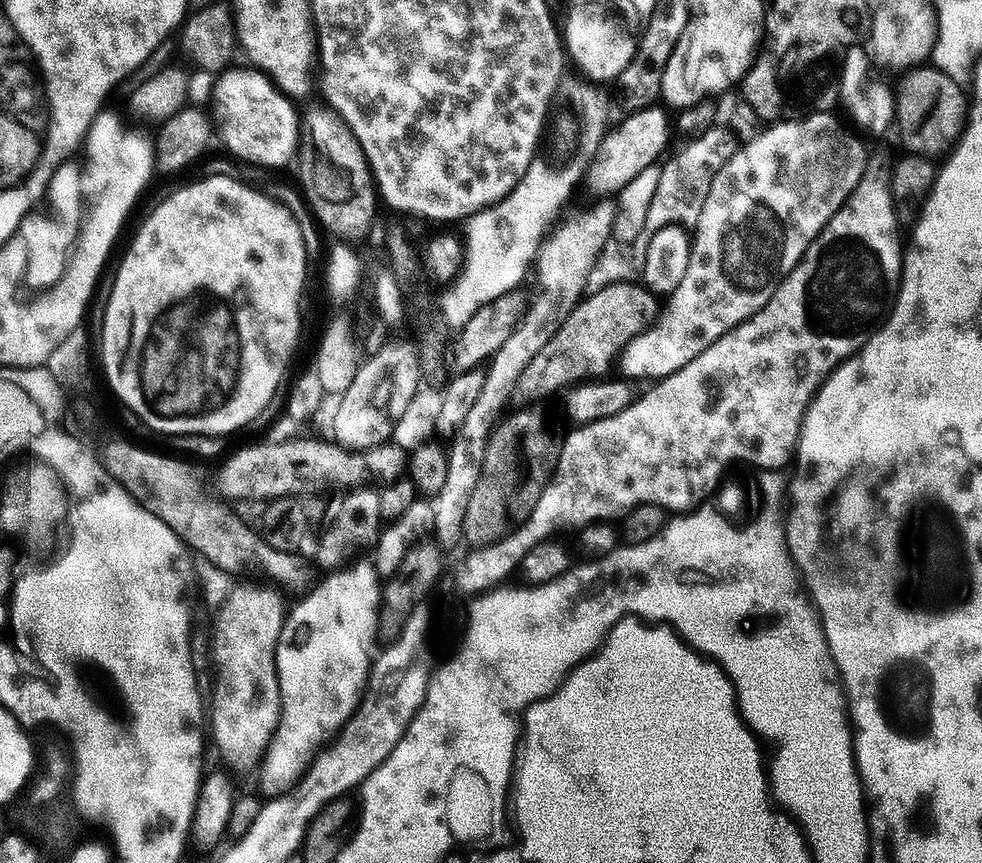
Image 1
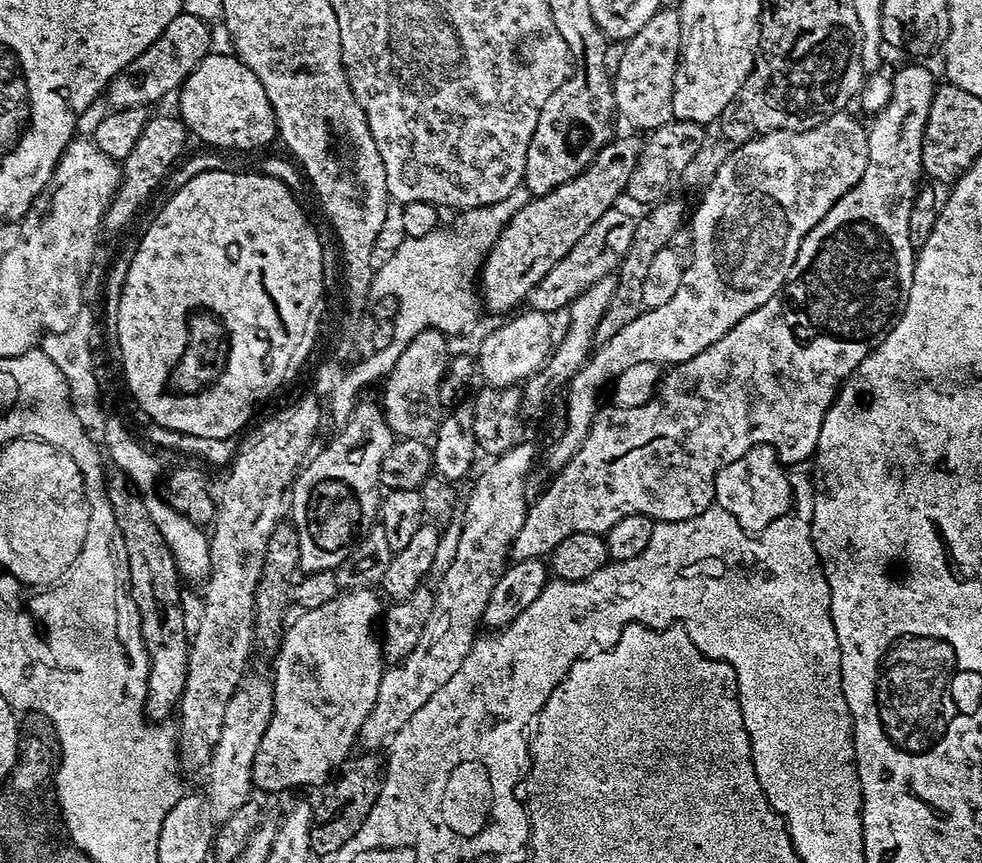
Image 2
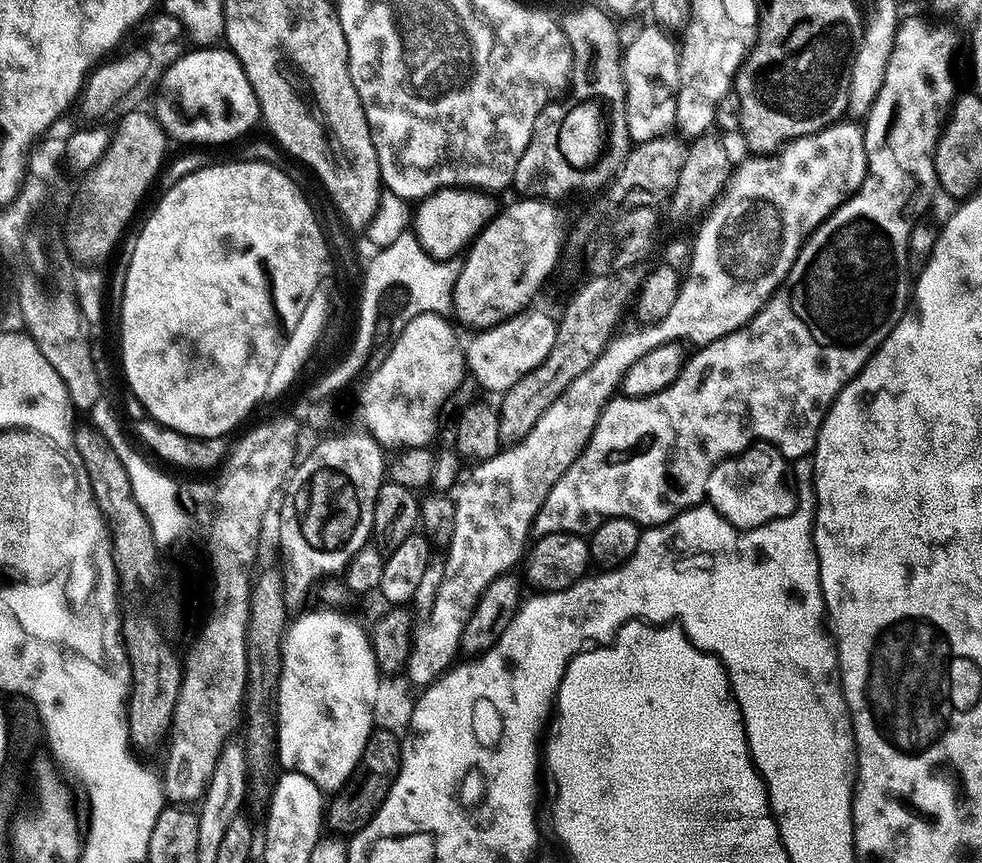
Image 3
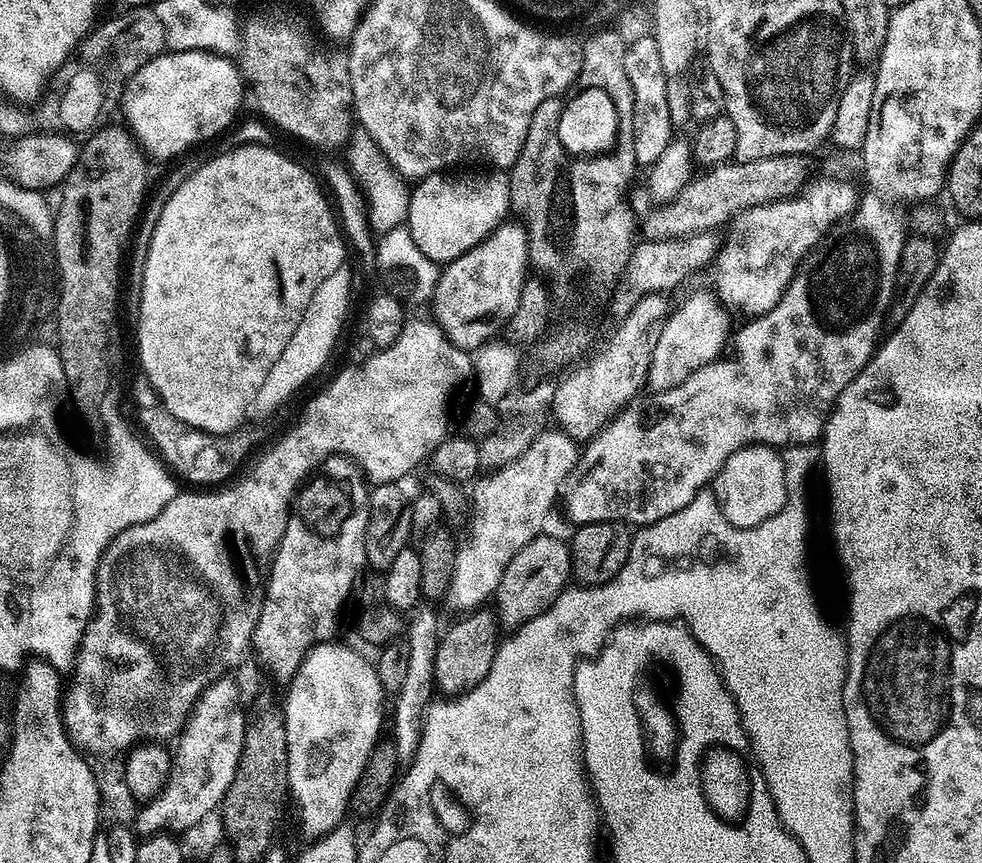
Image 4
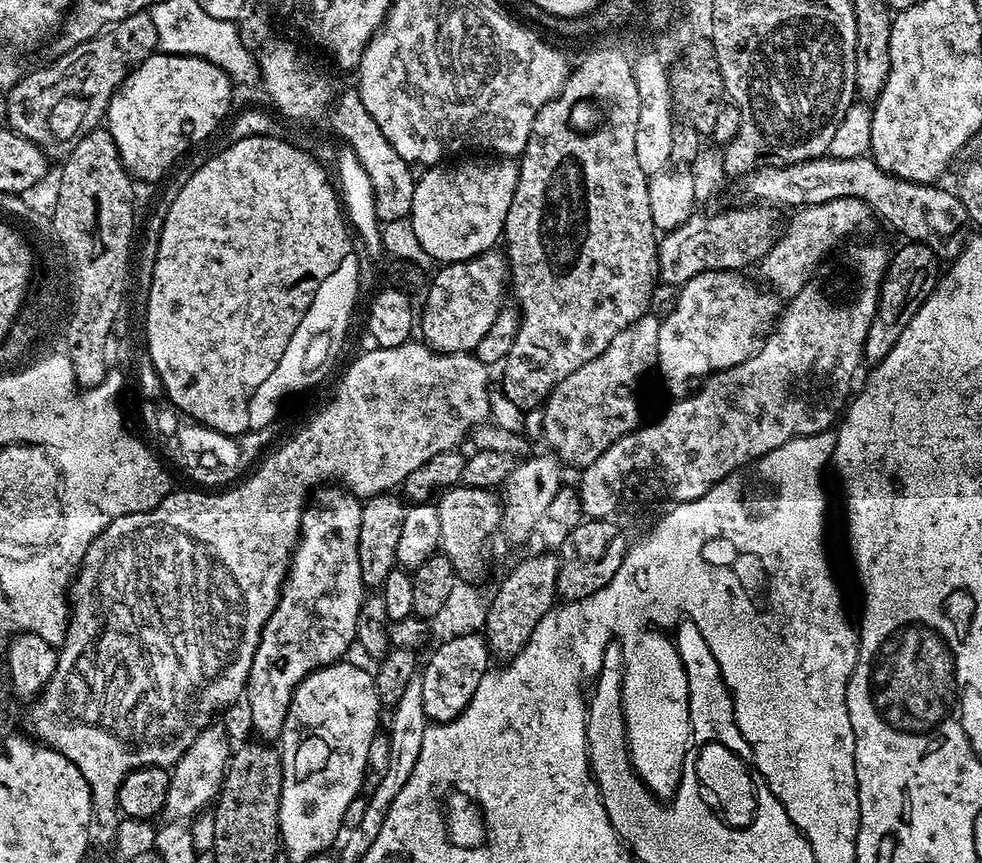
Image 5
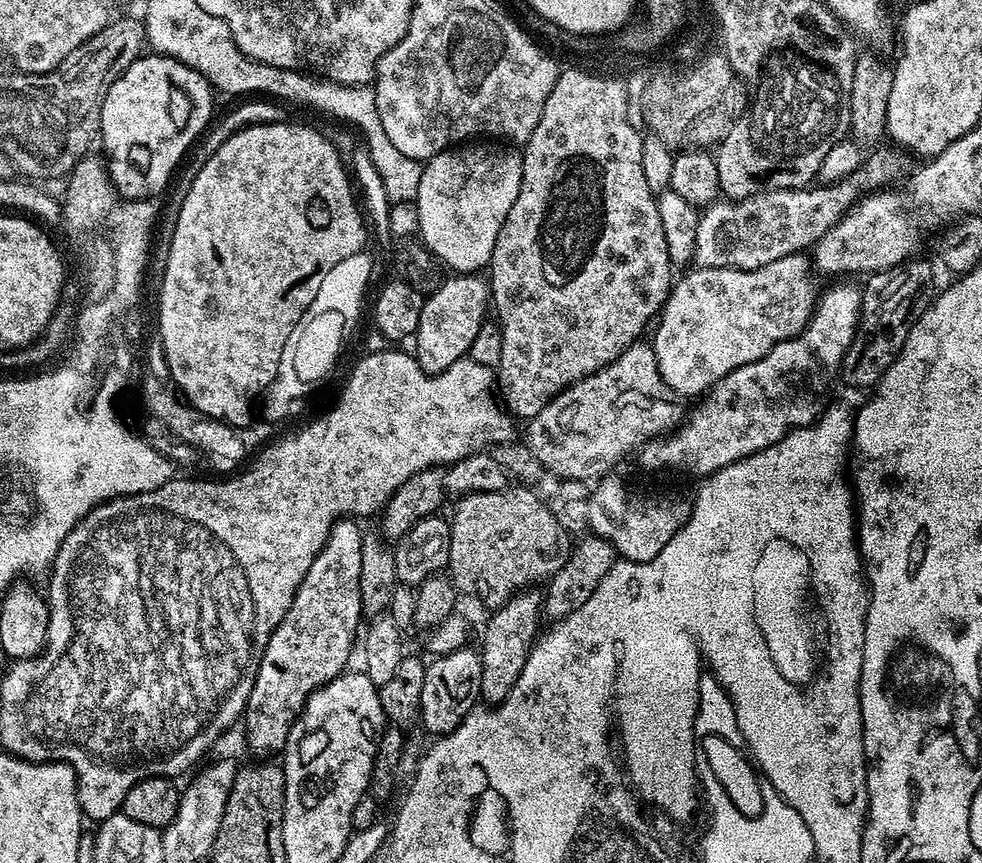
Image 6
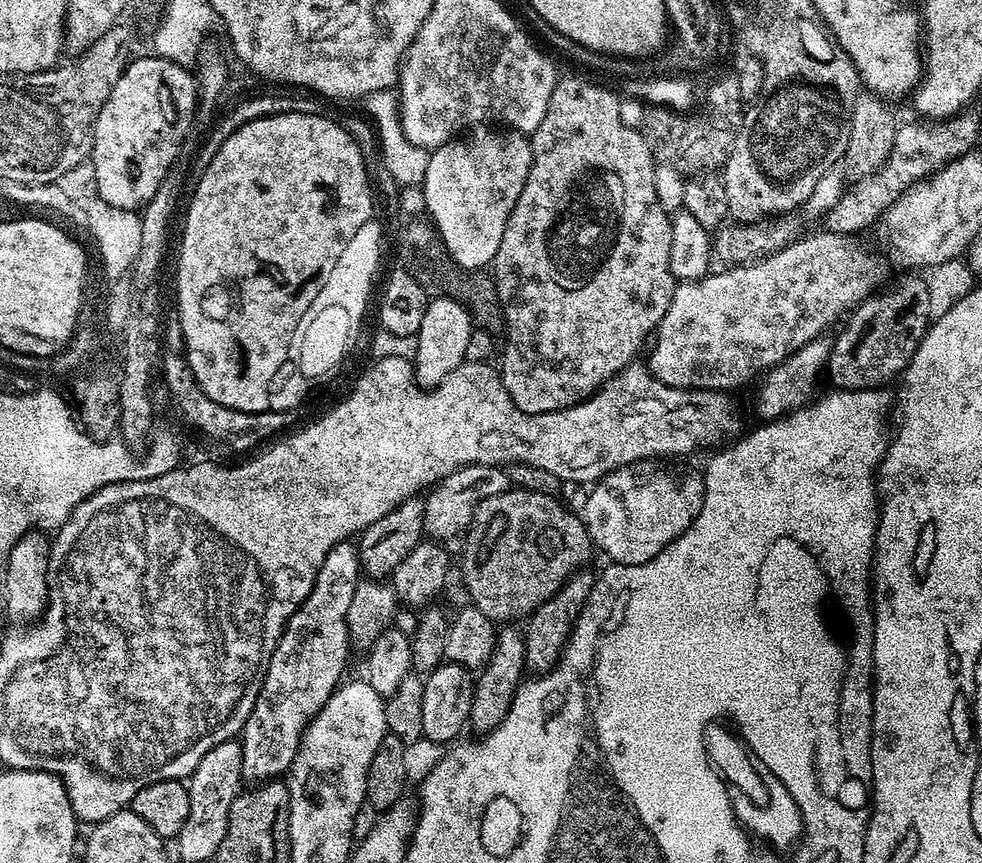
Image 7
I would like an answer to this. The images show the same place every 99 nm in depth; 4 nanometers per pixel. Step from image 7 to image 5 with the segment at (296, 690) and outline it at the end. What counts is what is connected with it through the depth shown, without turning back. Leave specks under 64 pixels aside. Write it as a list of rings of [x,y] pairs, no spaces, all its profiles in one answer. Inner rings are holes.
[[[344,495],[338,497],[333,504],[324,504],[321,508],[305,507],[300,523],[300,541],[296,543],[292,563],[284,577],[280,601],[260,635],[258,650],[248,674],[246,701],[248,700],[248,716],[252,719],[252,728],[264,742],[279,741],[296,687],[311,672],[343,661],[347,657],[344,655],[347,654],[348,647],[353,647],[356,639],[358,614],[366,595],[362,566],[358,566],[358,530],[362,526],[363,507],[357,497]]]

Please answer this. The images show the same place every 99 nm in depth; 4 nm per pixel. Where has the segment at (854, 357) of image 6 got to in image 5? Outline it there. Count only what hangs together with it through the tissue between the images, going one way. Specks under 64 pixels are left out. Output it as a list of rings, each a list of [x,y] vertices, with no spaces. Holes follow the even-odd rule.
[[[904,242],[901,245],[897,252],[891,253],[888,273],[884,275],[884,281],[880,284],[878,306],[864,343],[864,355],[868,358],[871,356],[879,358],[894,350],[898,334],[902,334],[910,318],[918,314],[922,302],[926,302],[926,298],[936,288],[937,279],[942,272],[942,261],[934,254],[934,250],[930,250],[930,246],[911,242]]]

